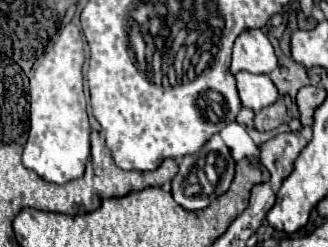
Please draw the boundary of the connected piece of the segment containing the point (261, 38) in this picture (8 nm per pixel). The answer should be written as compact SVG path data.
M259 29L245 31L235 39L231 73L271 73L277 67L277 57L267 35Z

